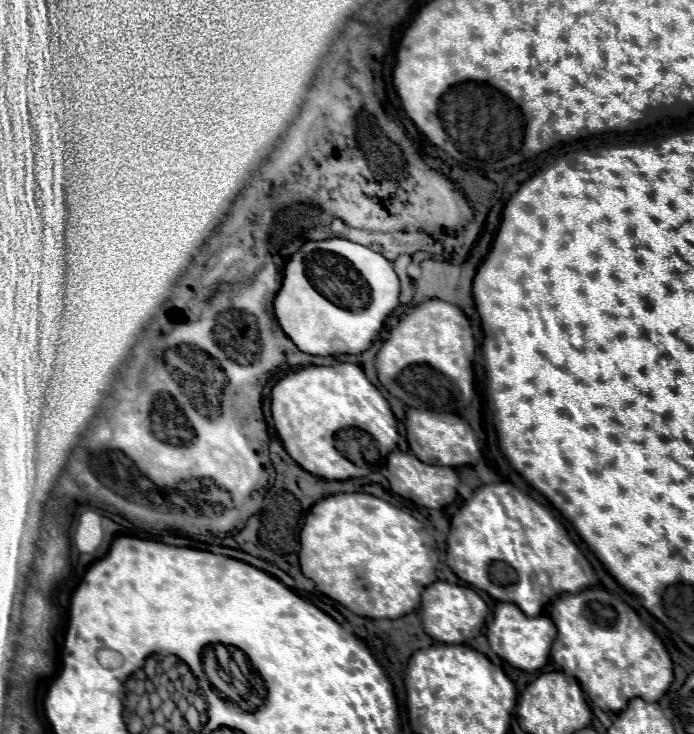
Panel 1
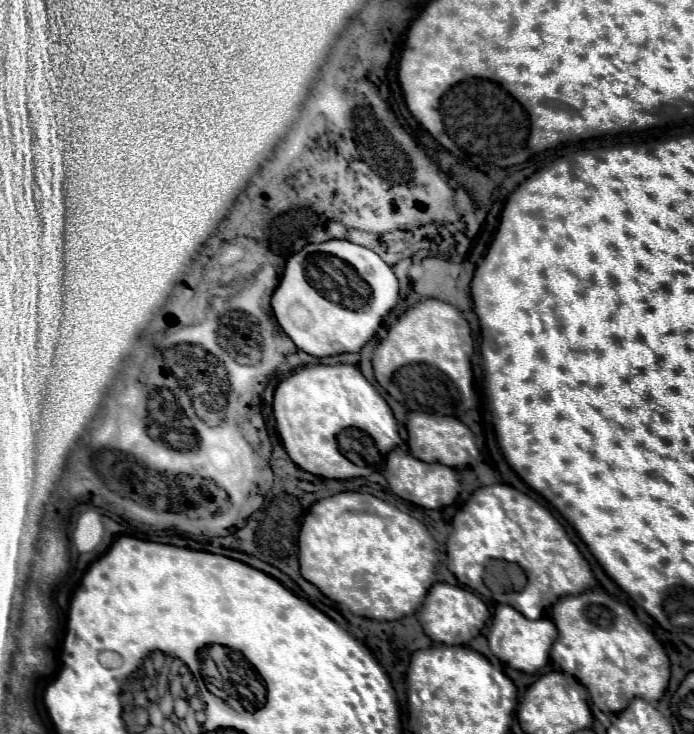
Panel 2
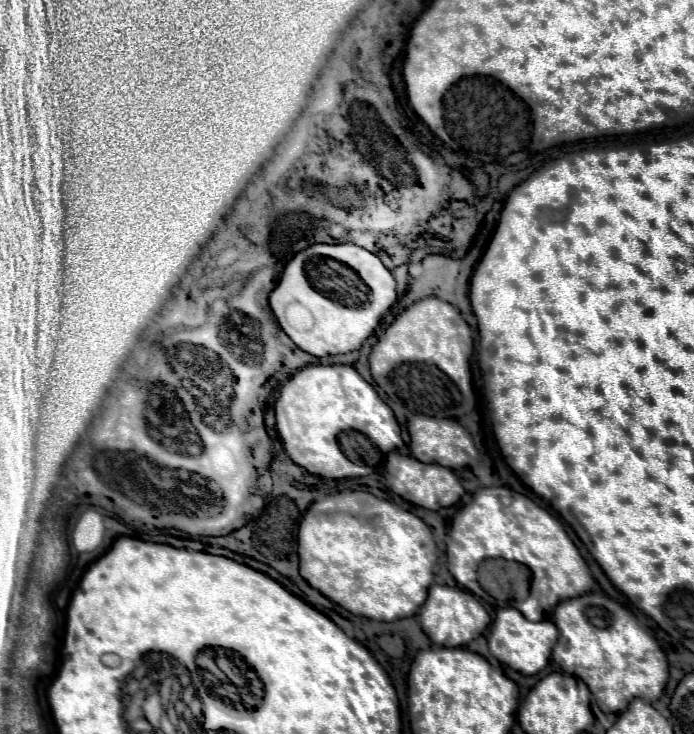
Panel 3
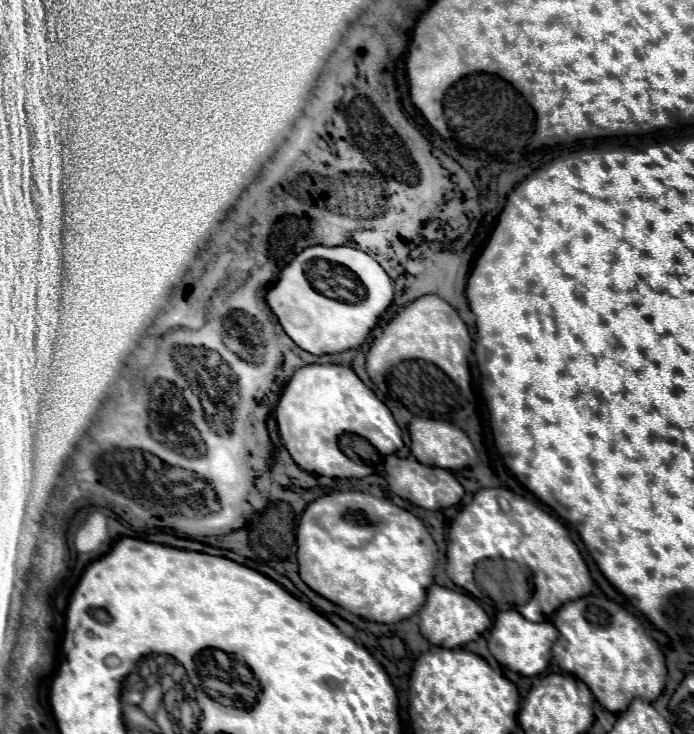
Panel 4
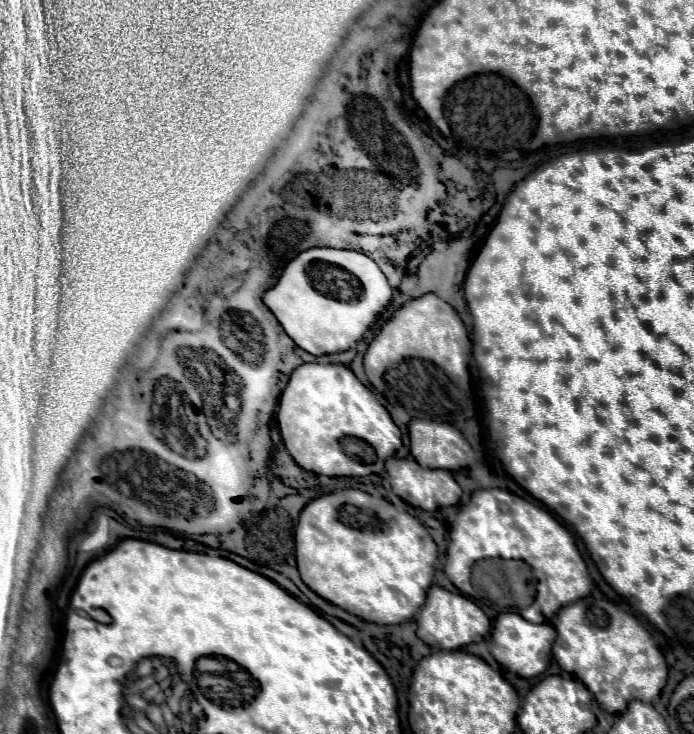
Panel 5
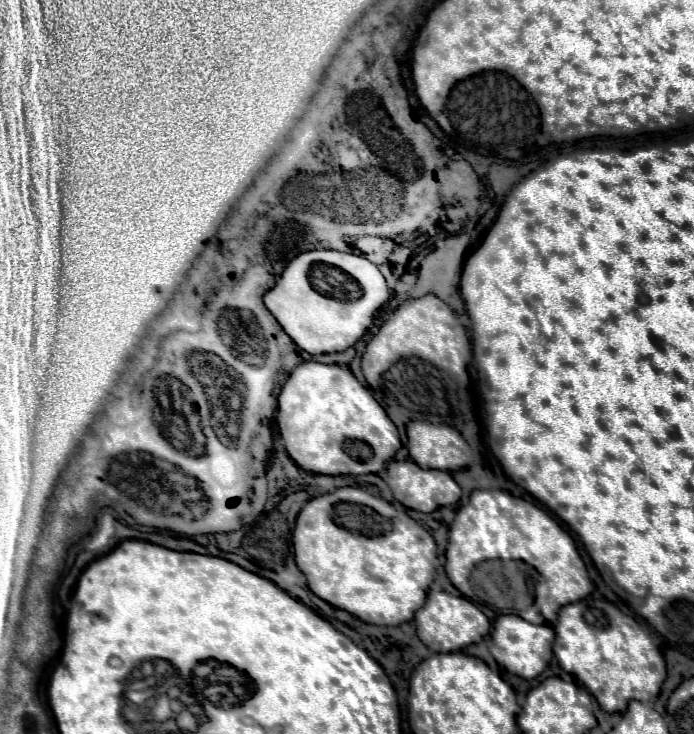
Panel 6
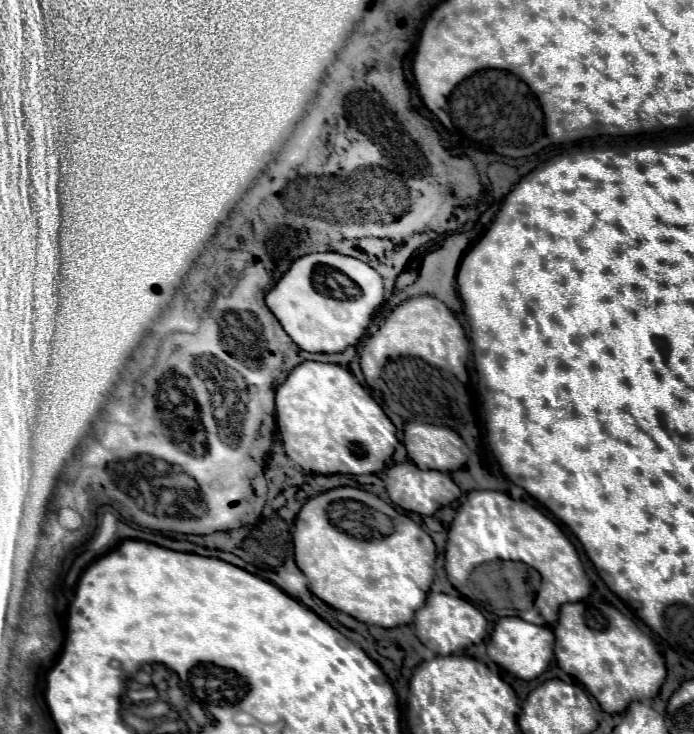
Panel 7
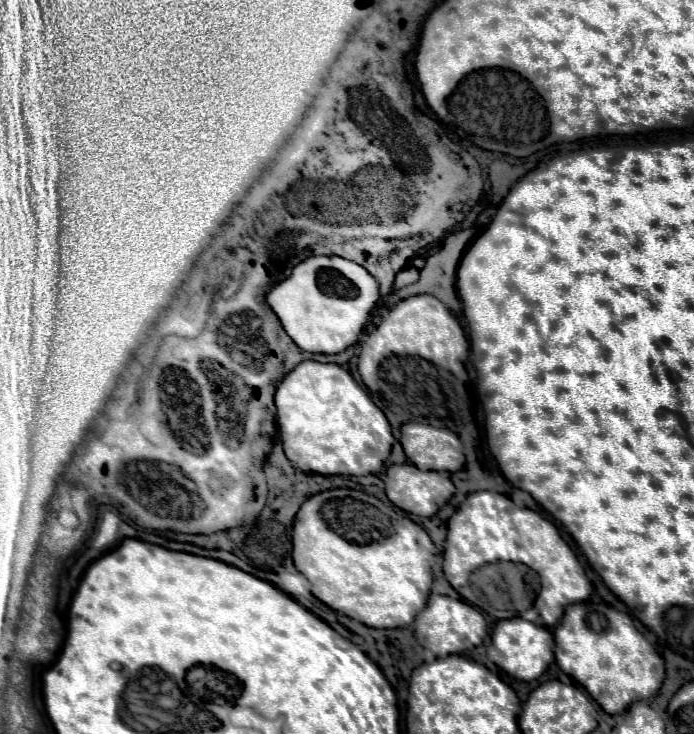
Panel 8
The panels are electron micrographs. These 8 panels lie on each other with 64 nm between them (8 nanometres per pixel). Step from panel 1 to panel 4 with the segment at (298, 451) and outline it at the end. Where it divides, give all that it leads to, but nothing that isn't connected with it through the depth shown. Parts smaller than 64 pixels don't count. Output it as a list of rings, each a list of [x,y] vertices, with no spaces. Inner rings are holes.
[[[308,364],[296,370],[278,400],[276,422],[292,460],[306,472],[328,478],[364,478],[376,472],[372,466],[356,464],[342,454],[338,436],[344,432],[364,436],[382,456],[394,454],[404,446],[402,432],[388,406],[344,364]]]

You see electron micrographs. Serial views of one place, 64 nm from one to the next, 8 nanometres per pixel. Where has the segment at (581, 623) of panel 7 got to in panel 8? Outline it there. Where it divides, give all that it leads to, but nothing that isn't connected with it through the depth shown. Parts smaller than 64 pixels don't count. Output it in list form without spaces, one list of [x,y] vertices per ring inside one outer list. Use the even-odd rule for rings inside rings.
[[[570,604],[554,628],[554,656],[558,666],[580,682],[608,714],[625,712],[636,700],[650,700],[662,686],[664,660],[652,644],[636,630],[632,618],[616,608],[604,606],[602,614],[588,604]]]

